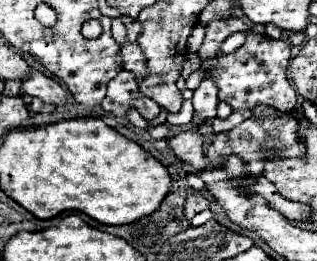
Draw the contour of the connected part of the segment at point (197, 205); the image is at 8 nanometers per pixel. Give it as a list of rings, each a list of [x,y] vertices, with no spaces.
[[[192,192],[192,194],[186,198],[186,202],[184,202],[184,216],[186,216],[188,220],[192,220],[198,212],[202,212],[202,210],[206,210],[206,208],[210,208],[210,202],[208,202],[206,198],[202,198],[198,192]]]

